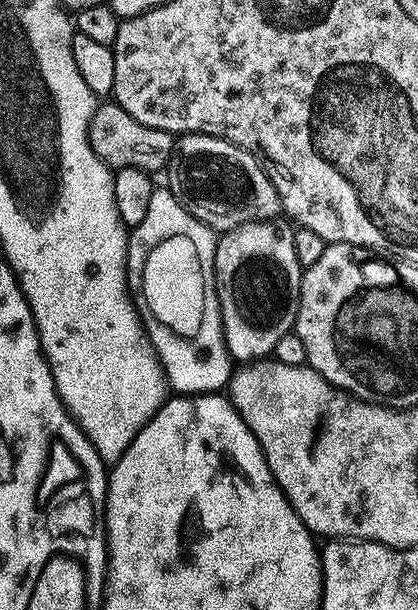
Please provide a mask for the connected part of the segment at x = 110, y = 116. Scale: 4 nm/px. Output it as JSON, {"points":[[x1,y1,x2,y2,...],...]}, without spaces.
{"points":[[104,102,97,107,88,121,88,141,100,161,113,170,137,168,149,174,163,173,174,155,173,133,142,126,142,122,130,118,115,102]]}

